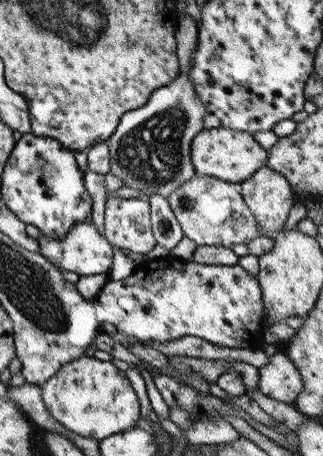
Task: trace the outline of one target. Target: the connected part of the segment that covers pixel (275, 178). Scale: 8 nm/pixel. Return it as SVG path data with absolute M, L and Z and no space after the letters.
M266 165L258 169L249 179L246 179L240 184L243 199L255 216L258 227L265 234L273 237L274 231L280 231L286 224L295 205L294 193L288 179L284 175L277 173L272 167Z

